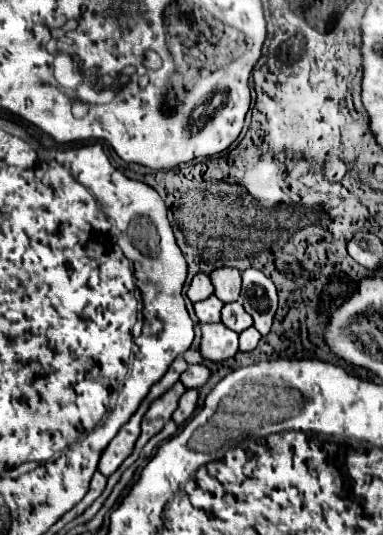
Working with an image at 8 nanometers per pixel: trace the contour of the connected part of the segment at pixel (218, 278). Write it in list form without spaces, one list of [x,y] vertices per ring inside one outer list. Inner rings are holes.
[[[216,268],[214,272],[210,272],[210,280],[214,284],[214,296],[220,298],[224,304],[238,300],[242,280],[236,268]]]

